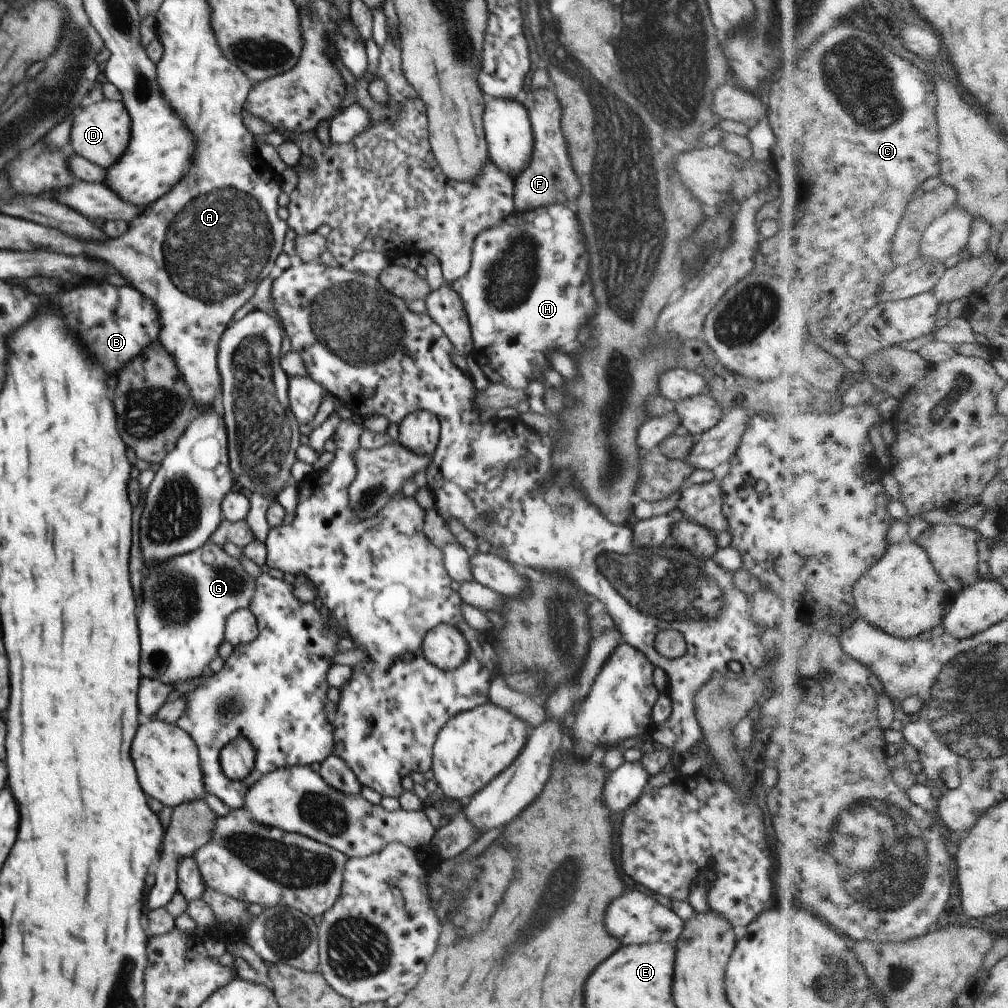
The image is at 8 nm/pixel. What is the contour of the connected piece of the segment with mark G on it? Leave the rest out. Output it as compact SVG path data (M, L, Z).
M203 544L200 548L170 558L158 564L158 604L156 604L156 566L146 570L142 582L142 600L138 598L138 628L140 628L140 672L146 678L159 680L165 685L186 682L202 676L210 662L219 654L220 645L225 639L225 624L235 610L246 608L254 596L255 580L242 567L240 561L232 558L217 544Z

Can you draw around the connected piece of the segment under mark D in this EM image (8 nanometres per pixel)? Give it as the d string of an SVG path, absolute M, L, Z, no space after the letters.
M103 99L95 103L89 101L74 114L69 139L74 153L107 169L124 154L130 137L131 118L124 103Z

